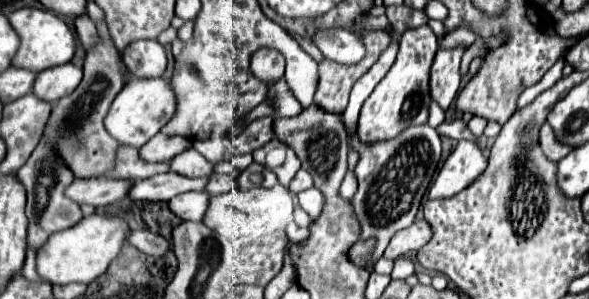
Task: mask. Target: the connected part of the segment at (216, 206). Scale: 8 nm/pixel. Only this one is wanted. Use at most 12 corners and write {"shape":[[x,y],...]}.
{"shape":[[284,185],[210,197],[202,221],[254,243],[286,229],[296,195]]}

